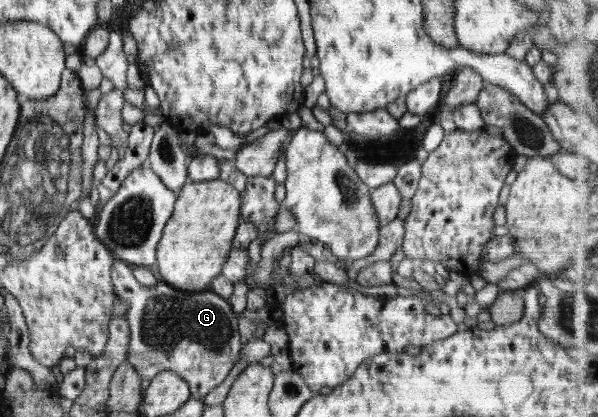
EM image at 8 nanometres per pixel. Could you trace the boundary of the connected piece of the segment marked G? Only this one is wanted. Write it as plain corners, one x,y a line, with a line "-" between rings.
120,259
113,262
112,277
116,299
129,306
123,316
130,332
126,360
145,383
163,371
172,370
189,384
193,398
203,399
229,375
243,344
238,318
227,299
209,290
177,290
160,281
143,286
127,263

